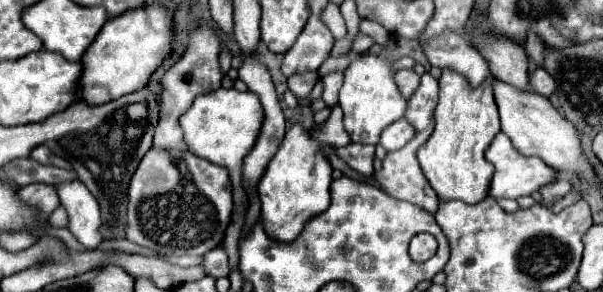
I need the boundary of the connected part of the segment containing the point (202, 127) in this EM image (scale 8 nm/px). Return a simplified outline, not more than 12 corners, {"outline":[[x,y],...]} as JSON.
{"outline":[[217,89],[181,115],[197,157],[229,171],[230,271],[247,215],[241,167],[265,111],[251,91]]}

